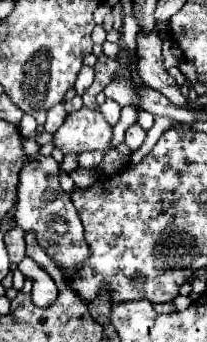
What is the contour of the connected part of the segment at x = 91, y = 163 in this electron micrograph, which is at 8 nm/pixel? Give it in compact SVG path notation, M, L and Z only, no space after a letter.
M85 152L79 156L79 166L83 168L97 168L99 158L103 158L103 152Z

